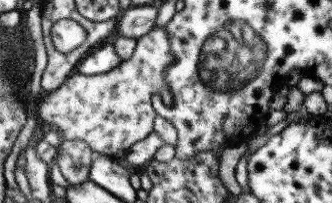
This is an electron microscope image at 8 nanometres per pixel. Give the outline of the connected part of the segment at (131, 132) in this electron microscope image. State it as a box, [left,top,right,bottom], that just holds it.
[36,26,173,156]

